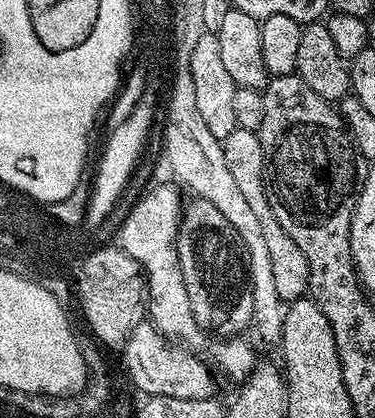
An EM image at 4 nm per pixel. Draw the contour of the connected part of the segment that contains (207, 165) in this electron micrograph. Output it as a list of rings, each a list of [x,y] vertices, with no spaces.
[[[176,63],[171,86],[171,100],[166,103],[166,126],[162,143],[162,155],[172,172],[191,190],[196,197],[215,205],[235,232],[243,241],[249,264],[249,282],[252,284],[252,329],[255,328],[263,346],[271,355],[271,360],[278,366],[283,364],[280,352],[282,344],[282,326],[285,319],[285,303],[278,296],[275,280],[272,276],[271,256],[268,253],[263,226],[260,218],[244,199],[243,192],[232,178],[227,160],[223,154],[224,143],[211,135],[207,124],[201,123],[201,117],[193,108],[193,83],[190,80],[190,68],[187,64]]]

